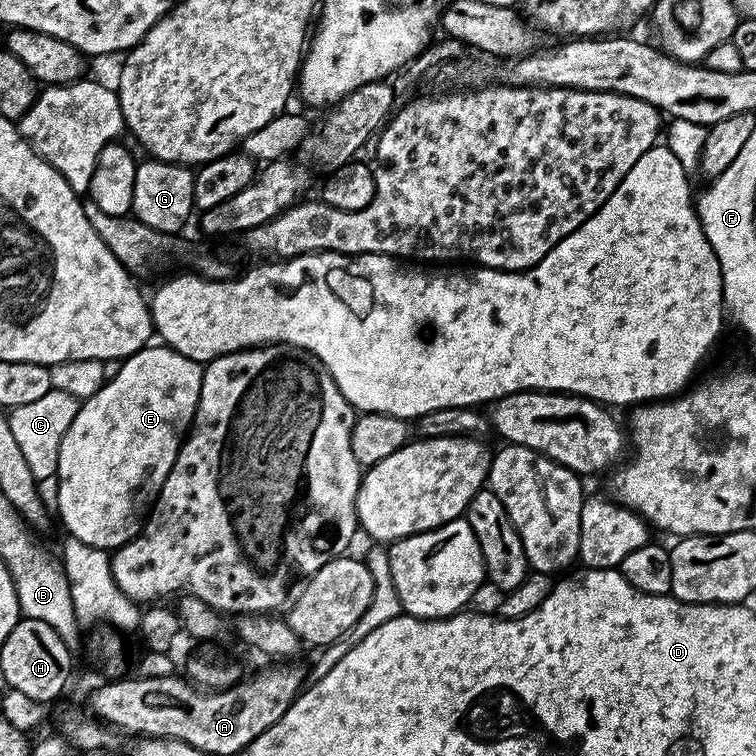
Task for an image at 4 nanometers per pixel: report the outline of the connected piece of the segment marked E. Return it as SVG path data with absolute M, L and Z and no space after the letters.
M167 346L159 347L143 348L123 361L117 367L120 369L81 403L74 422L70 422L70 430L66 430L66 438L62 438L54 477L56 508L60 511L64 532L92 547L115 550L140 535L152 504L162 490L162 482L166 482L196 417L204 377L201 361L186 358Z

